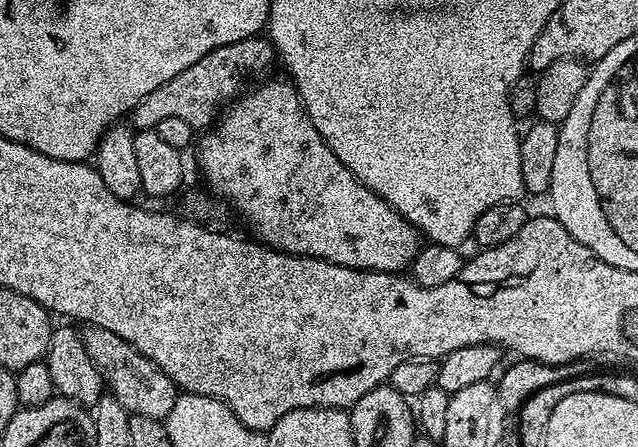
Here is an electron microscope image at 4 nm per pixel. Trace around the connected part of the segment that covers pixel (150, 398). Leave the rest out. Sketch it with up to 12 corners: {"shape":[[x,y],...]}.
{"shape":[[85,325],[86,356],[129,415],[167,419],[178,388],[122,336]]}

